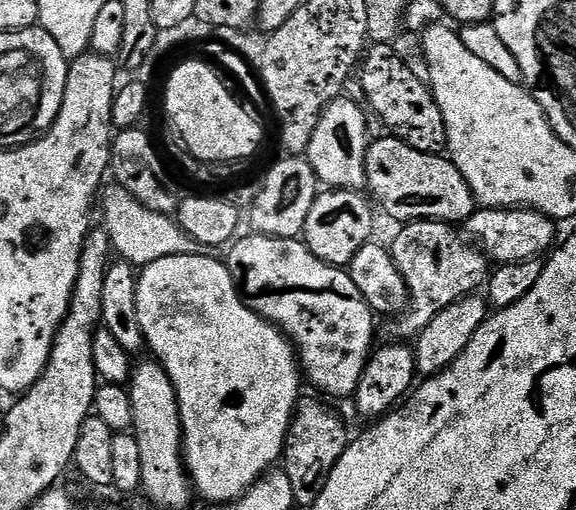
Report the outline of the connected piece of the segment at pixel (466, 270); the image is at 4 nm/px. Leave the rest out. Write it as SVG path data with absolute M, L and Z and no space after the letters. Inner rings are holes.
M416 220L403 228L389 244L397 270L405 280L410 296L406 311L394 317L395 332L400 341L411 342L445 306L461 298L478 293L486 285L489 275L487 256L458 227L441 220ZM488 266L488 268L487 268Z

